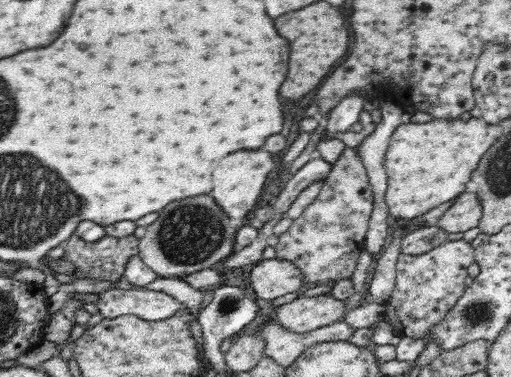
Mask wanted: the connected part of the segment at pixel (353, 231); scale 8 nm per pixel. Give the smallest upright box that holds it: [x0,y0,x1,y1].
[274,148,374,288]

